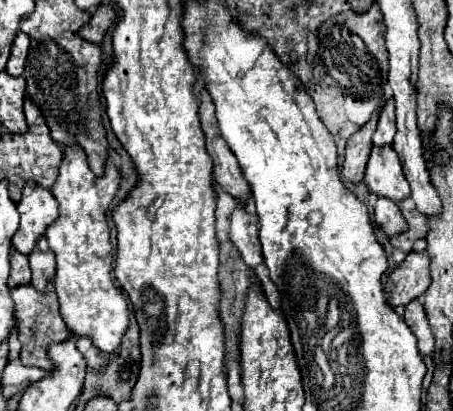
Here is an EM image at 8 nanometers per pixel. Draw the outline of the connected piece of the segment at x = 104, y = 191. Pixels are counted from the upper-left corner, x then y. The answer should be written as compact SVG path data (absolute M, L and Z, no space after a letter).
M78 144L64 148L58 178L50 188L58 200L58 218L46 228L46 240L56 254L54 286L60 300L60 314L70 332L90 336L94 346L102 352L114 352L128 328L128 302L112 282L112 244L108 210L120 182L118 168L112 158L106 158L104 176L96 176L88 164L86 154Z

